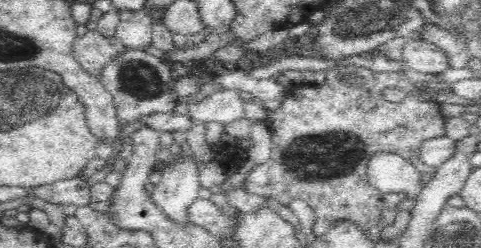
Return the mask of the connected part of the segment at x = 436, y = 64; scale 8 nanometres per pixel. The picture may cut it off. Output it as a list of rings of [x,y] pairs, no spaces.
[[[407,38],[402,56],[404,66],[416,72],[438,75],[450,68],[447,54],[435,44],[420,38]]]

